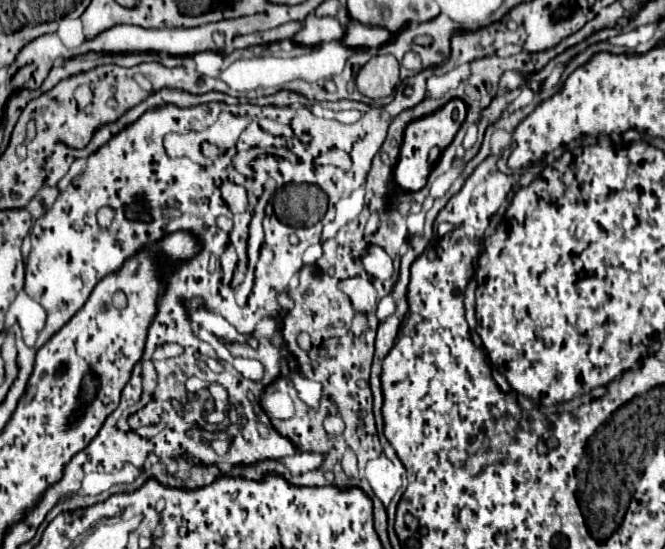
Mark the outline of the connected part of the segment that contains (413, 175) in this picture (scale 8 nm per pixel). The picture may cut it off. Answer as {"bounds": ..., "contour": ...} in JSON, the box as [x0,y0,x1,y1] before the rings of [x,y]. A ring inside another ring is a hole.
{"bounds":[392,99,466,191],"contour":[[[452,99],[450,103],[446,103],[442,109],[438,109],[432,115],[426,115],[422,119],[418,119],[416,123],[410,123],[406,133],[404,133],[404,143],[402,143],[402,151],[398,157],[398,163],[392,169],[392,185],[398,187],[400,191],[418,191],[426,185],[424,175],[428,175],[428,153],[432,147],[438,147],[440,151],[444,151],[454,135],[458,133],[460,125],[464,123],[466,117],[466,107],[460,99]],[[418,179],[418,181],[416,181]]]}

